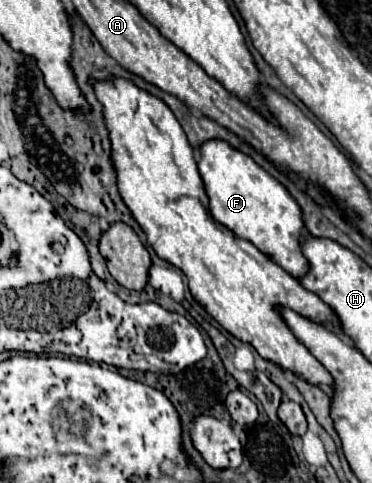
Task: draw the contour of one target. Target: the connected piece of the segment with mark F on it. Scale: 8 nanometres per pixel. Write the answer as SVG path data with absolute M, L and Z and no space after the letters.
M217 139L203 143L199 173L209 195L209 211L221 225L237 237L251 241L295 279L301 279L309 271L309 261L301 251L301 231L305 227L301 207L275 177L261 169L249 155Z

